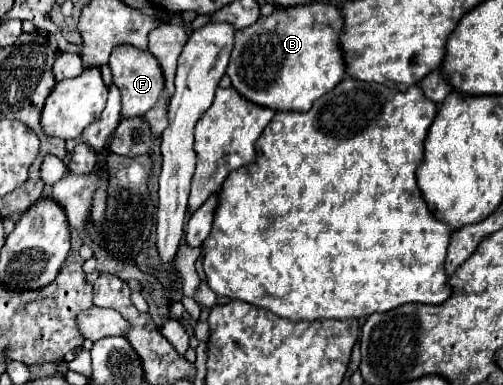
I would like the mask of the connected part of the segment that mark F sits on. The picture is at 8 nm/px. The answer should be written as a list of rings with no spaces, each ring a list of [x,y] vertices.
[[[123,44],[111,52],[109,66],[113,72],[113,82],[121,90],[121,116],[143,116],[161,100],[165,92],[165,76],[161,64],[149,50],[139,50],[129,44]]]

